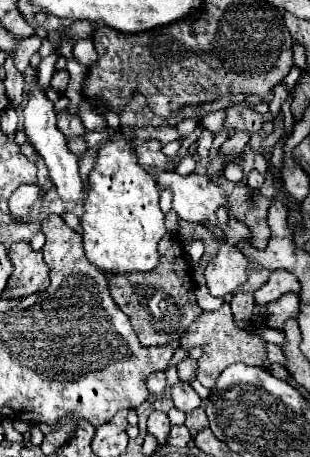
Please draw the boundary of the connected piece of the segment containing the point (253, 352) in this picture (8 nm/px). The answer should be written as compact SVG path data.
M223 303L221 309L217 309L217 311L203 311L199 321L195 321L195 325L191 325L191 329L187 329L187 333L181 341L181 347L201 347L203 349L203 355L197 361L197 365L199 365L197 367L197 379L207 389L215 387L217 377L231 363L241 361L247 365L263 367L263 369L267 369L271 365L267 359L267 351L265 351L265 339L255 331L237 327L229 303Z

